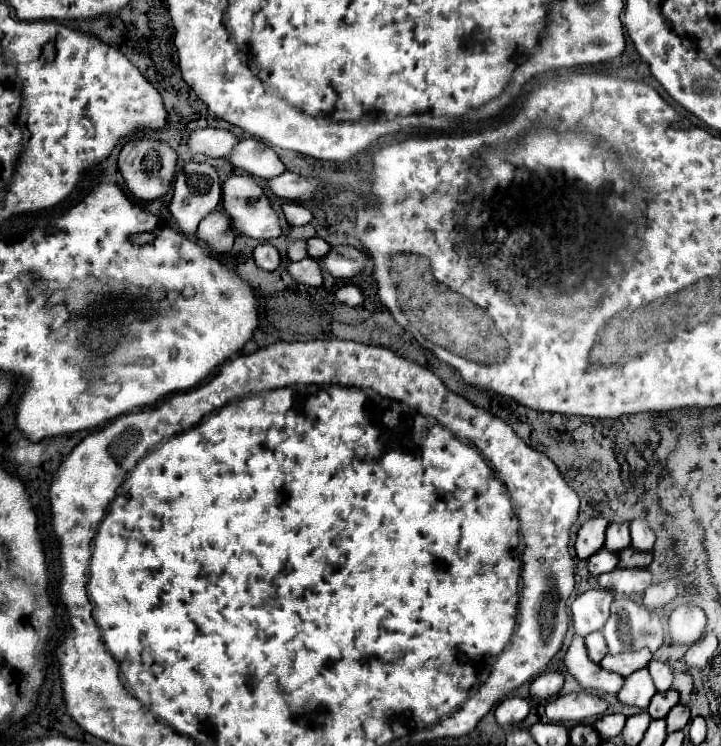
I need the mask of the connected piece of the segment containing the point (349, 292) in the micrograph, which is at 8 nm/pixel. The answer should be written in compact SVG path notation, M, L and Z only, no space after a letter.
M345 285L341 289L337 289L335 293L335 299L347 307L357 307L363 303L363 293L357 285Z

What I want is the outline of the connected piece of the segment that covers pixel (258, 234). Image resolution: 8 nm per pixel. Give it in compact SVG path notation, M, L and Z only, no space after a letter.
M233 175L223 183L223 205L225 211L229 213L233 225L237 231L241 231L243 235L251 237L251 239L275 239L275 237L283 237L283 229L279 225L279 217L277 213L271 209L271 203L267 199L267 195L263 193L263 189L253 181L253 177L249 175Z

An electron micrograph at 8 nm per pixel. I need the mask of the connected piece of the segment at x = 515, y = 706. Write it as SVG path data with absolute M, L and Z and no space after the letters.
M509 697L501 701L495 709L495 719L499 727L509 727L515 723L521 723L529 713L529 701L521 697Z

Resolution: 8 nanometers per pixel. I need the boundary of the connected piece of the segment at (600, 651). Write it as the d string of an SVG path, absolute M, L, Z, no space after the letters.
M599 631L587 635L585 645L587 645L587 653L589 653L591 661L595 661L595 663L599 663L601 657L607 655L607 645L605 645L605 639L603 639L603 635Z

